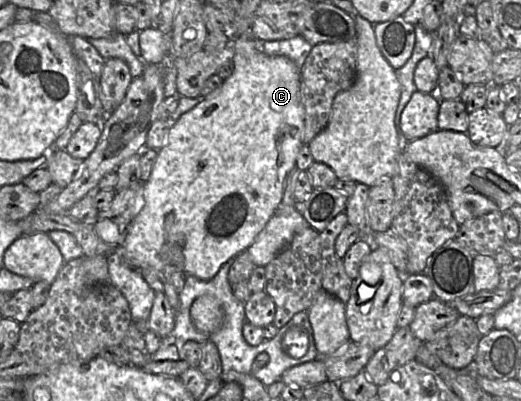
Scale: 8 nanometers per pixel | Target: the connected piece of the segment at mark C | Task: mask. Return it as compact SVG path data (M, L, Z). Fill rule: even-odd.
M241 35L234 38L233 72L221 87L202 100L191 110L184 113L171 126L164 145L158 150L149 180L144 183L142 207L130 223L125 241L119 250L125 262L134 269L154 268L165 274L182 272L185 276L194 276L203 281L211 280L220 268L229 260L246 251L257 235L265 228L281 204L284 194L284 181L288 172L296 167L296 159L303 143L305 108L302 101L302 72L286 56L269 56L262 51L263 43L253 35Z

